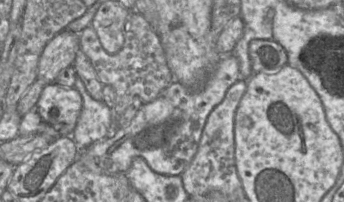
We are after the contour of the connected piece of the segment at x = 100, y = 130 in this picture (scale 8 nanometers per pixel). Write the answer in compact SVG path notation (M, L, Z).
M79 78L76 79L75 89L81 94L82 108L71 137L82 150L106 138L114 130L113 119L108 106L92 98Z

